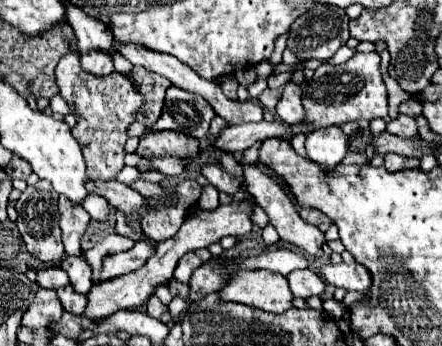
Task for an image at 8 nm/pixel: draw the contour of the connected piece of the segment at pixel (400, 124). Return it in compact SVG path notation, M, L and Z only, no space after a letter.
M397 115L393 121L387 123L387 131L399 137L415 137L417 135L417 125L415 119L409 115Z

